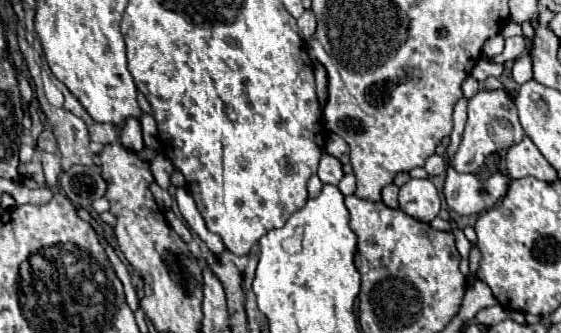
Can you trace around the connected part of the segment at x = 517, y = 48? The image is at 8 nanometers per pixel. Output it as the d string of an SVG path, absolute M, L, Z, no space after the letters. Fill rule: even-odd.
M514 36L505 39L505 45L502 53L496 57L490 58L491 63L505 63L515 60L526 49L526 39L524 36Z

